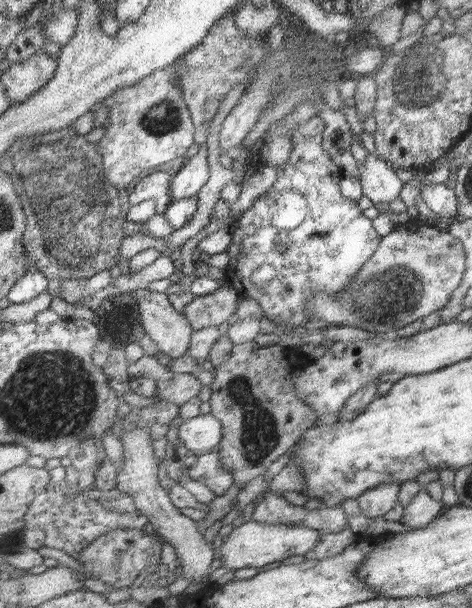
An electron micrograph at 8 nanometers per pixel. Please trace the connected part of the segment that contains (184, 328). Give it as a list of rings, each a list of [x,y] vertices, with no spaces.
[[[151,292],[137,300],[142,326],[164,358],[181,358],[190,352],[194,328],[189,319],[173,308],[167,294]]]

